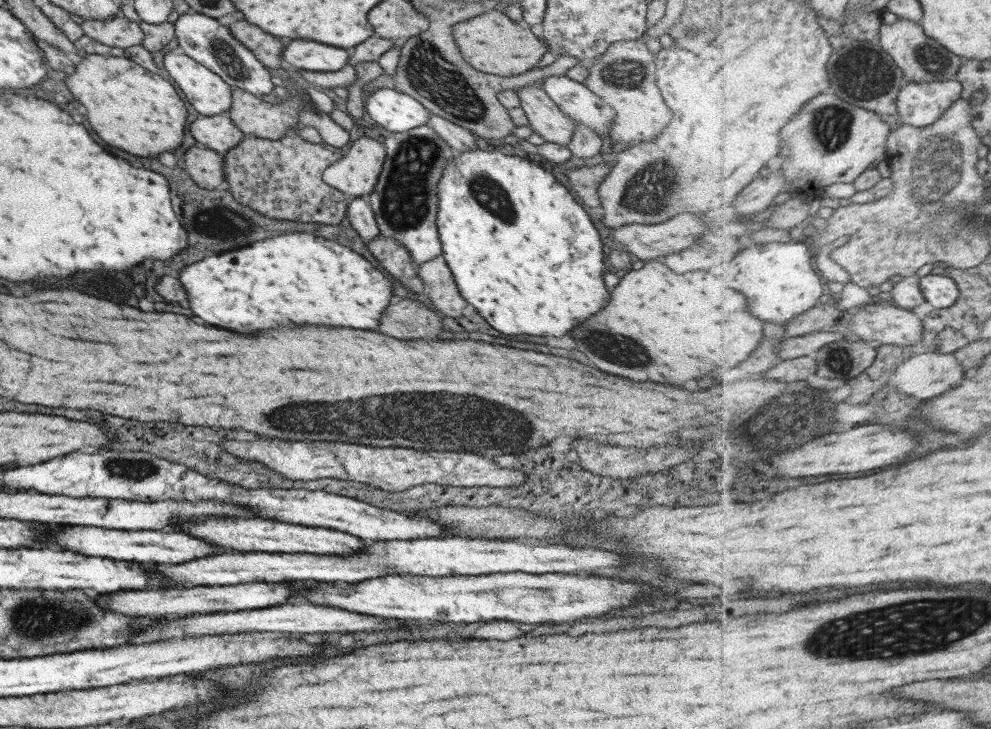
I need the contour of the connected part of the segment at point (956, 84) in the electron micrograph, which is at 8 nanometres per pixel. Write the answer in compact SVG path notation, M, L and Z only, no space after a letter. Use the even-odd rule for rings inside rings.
M956 78L940 82L912 82L899 94L899 115L906 124L936 124L963 98L965 84Z

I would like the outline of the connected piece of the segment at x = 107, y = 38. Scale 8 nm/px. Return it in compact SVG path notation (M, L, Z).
M121 13L108 20L85 20L81 28L86 36L114 48L130 48L144 38L140 22L130 21Z

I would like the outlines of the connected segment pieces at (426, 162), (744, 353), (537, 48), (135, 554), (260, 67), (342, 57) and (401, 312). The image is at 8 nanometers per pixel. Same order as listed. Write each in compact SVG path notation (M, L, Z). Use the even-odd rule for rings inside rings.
M426 125L392 134L381 141L385 145L386 160L374 190L366 198L382 236L402 243L412 252L412 260L418 268L443 254L437 229L438 183L455 150Z
M648 262L640 270L632 270L612 290L610 300L602 314L590 318L572 332L578 350L592 360L592 364L604 372L618 374L632 380L654 380L654 382L686 382L704 376L708 370L722 366L738 366L748 360L764 340L766 322L748 310L748 298L734 290L718 286L718 280L708 272L676 274L666 264Z
M498 9L456 23L454 37L464 60L488 75L503 77L529 72L532 68L543 65L543 56L551 52L549 44L542 41L543 38L534 36L525 23L512 21L504 10Z
M58 525L50 534L47 540L50 540L50 548L56 550L72 550L78 554L84 554L86 556L98 556L100 558L110 558L113 560L134 561L140 563L172 563L182 564L188 561L204 558L208 555L217 555L218 552L224 553L228 550L223 550L215 544L210 544L201 538L184 534L178 530L114 530L97 526L76 526L76 525Z
M191 10L180 16L174 16L173 22L175 38L179 44L178 51L191 56L196 62L215 72L233 89L242 89L256 96L267 95L274 90L272 76L267 67L249 48L233 37L228 26L222 26L218 19Z
M292 40L284 50L283 59L296 68L314 72L336 72L349 62L346 50L312 40Z
M404 299L386 308L378 330L394 338L418 340L428 334L438 336L444 330L444 326L440 322L440 316L426 304L418 300ZM408 326L412 326L412 330L408 330Z

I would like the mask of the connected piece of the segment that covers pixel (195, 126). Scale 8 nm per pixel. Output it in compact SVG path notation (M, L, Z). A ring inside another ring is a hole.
M198 116L190 125L190 132L197 142L206 144L208 149L224 155L243 142L244 133L228 116Z

